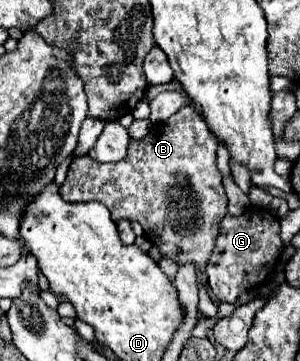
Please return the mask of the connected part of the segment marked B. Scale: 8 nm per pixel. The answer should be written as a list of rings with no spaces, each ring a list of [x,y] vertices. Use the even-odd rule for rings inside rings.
[[[183,106],[169,120],[161,124],[153,124],[145,138],[131,140],[127,156],[119,162],[101,163],[93,160],[91,156],[75,158],[69,166],[65,182],[59,188],[59,194],[67,202],[89,202],[89,200],[103,202],[109,208],[111,218],[115,222],[123,218],[137,220],[143,226],[145,234],[151,238],[151,242],[161,250],[161,256],[171,258],[179,266],[195,264],[197,288],[199,288],[199,312],[203,316],[217,314],[217,306],[209,298],[209,290],[203,284],[203,276],[205,276],[205,264],[209,262],[209,256],[215,248],[215,240],[219,232],[217,226],[227,214],[227,194],[225,194],[225,188],[221,184],[221,174],[215,164],[215,158],[217,158],[215,152],[217,152],[217,138],[211,134],[201,114],[195,112],[193,106]]]

